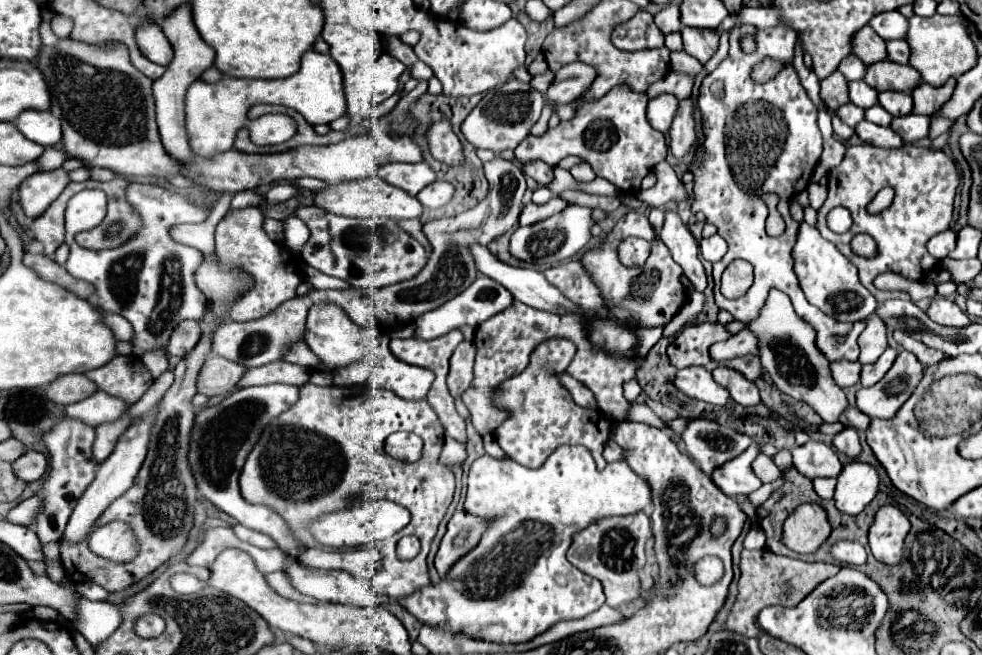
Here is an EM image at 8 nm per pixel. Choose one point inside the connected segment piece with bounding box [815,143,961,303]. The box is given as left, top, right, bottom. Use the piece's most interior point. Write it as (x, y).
(925, 181)

